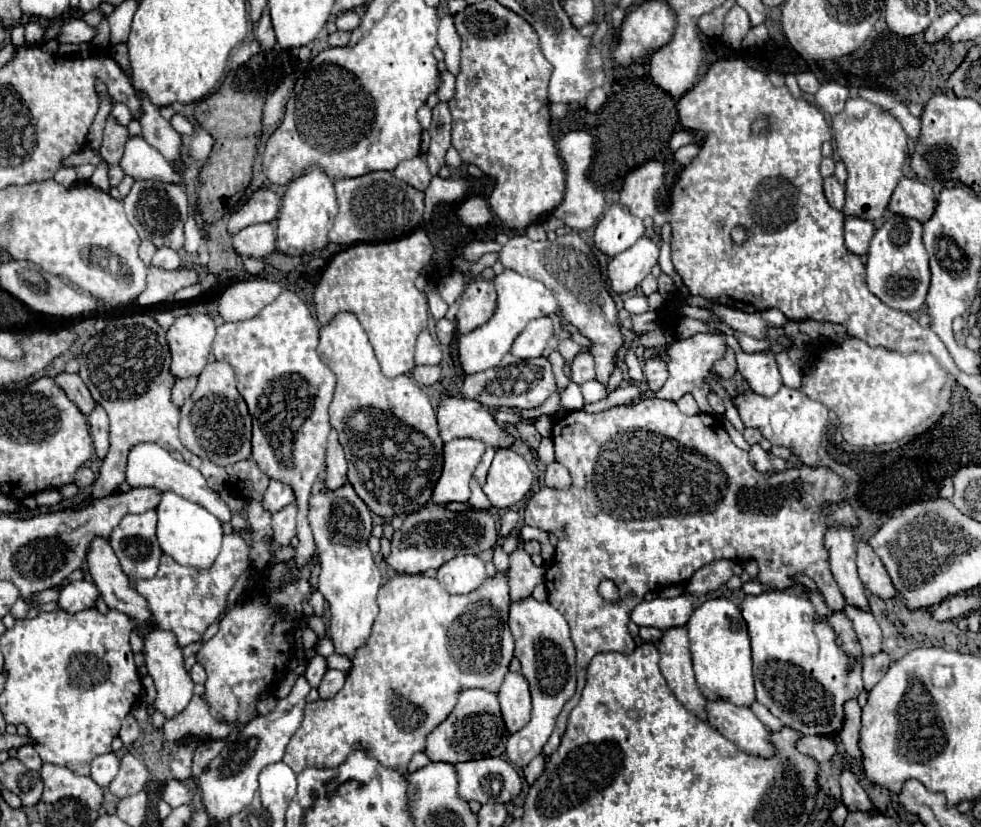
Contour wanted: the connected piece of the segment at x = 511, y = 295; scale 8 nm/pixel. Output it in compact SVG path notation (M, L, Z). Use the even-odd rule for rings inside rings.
M503 270L499 276L495 276L493 282L497 286L497 310L493 318L487 324L475 328L473 332L459 336L459 362L465 374L483 372L497 366L501 358L511 350L511 344L517 334L527 326L529 318L539 318L541 314L555 314L559 310L555 296L551 294L551 290L545 288L545 284L529 276L521 276L515 270Z

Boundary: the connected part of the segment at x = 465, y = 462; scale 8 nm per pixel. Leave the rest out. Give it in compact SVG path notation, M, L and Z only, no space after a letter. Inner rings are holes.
M455 438L445 444L445 462L443 462L443 474L433 490L433 502L435 504L447 504L447 502L467 502L471 496L469 490L469 478L477 464L481 462L481 456L485 452L487 444L483 440L475 438Z

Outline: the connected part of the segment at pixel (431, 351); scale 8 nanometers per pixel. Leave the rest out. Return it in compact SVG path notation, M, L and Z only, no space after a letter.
M425 328L417 336L417 350L415 350L415 364L439 364L441 362L441 346Z

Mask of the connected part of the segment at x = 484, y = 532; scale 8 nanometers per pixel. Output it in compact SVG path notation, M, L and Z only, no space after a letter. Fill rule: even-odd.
M425 506L405 518L403 528L393 534L391 554L387 564L397 572L419 574L429 568L439 568L457 554L481 554L497 544L495 520L487 510L469 510L465 514L453 514L443 506Z

